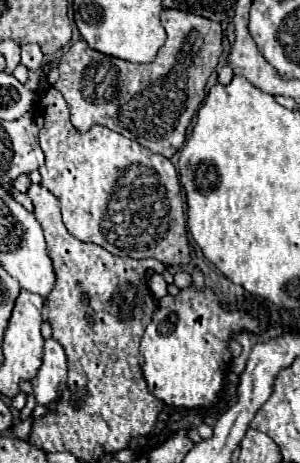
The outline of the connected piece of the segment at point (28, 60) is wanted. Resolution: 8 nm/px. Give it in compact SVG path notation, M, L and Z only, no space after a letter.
M25 44L21 46L21 64L29 70L39 70L43 62L43 52L37 44Z

